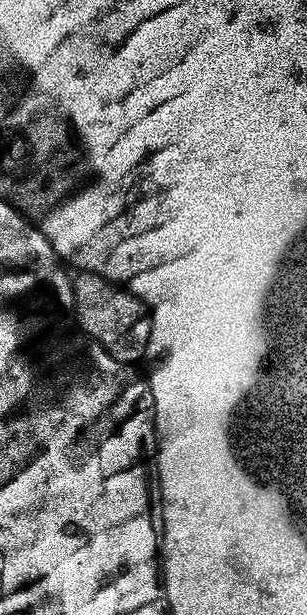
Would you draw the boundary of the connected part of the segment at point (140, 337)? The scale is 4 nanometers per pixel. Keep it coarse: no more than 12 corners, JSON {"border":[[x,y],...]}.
{"border":[[73,276],[81,334],[116,361],[146,354],[150,313],[125,287]]}

